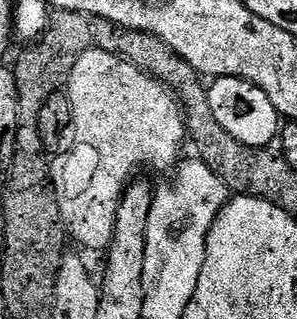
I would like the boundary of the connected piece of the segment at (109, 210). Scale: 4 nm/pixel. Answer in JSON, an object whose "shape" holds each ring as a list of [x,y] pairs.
{"shape":[[[89,48],[81,55],[79,62],[75,62],[75,70],[69,76],[67,95],[71,102],[73,127],[69,130],[68,143],[51,160],[53,189],[57,191],[66,233],[72,239],[74,236],[85,248],[105,250],[113,237],[115,214],[119,210],[121,195],[140,173],[137,171],[140,168],[154,168],[157,172],[168,173],[176,169],[182,159],[181,143],[187,140],[185,114],[181,111],[177,97],[160,80],[148,76],[122,56],[94,48]]]}

